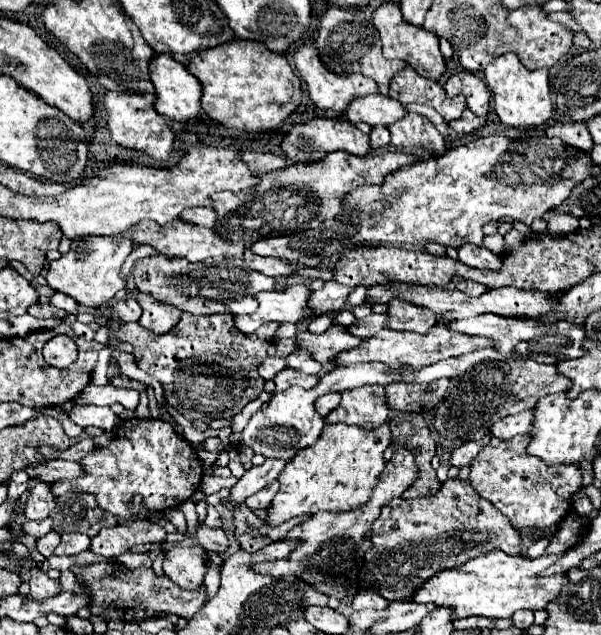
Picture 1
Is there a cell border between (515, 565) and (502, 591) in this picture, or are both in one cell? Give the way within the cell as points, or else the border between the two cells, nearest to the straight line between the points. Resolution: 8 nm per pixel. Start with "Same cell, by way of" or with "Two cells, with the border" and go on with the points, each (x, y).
Same cell, by way of (507, 578)

